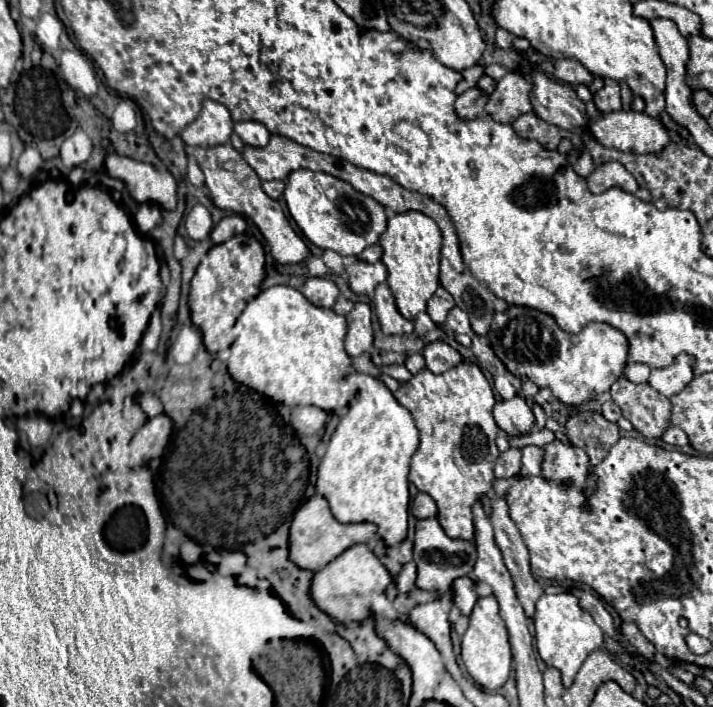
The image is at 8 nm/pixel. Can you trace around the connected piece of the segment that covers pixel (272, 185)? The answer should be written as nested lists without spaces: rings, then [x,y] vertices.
[[[264,181],[262,183],[262,189],[264,189],[264,193],[268,195],[268,197],[272,197],[272,199],[280,199],[282,197],[282,191],[284,191],[284,181]]]

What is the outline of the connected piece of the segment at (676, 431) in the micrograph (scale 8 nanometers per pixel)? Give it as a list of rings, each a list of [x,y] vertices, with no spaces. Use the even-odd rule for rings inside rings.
[[[670,425],[664,433],[662,433],[662,437],[660,437],[664,443],[668,443],[668,445],[676,445],[676,447],[686,447],[688,445],[688,437],[686,437],[686,433],[680,429],[680,427],[674,427],[674,425]]]

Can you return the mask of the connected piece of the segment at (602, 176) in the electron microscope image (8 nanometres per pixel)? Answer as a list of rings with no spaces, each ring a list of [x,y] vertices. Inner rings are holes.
[[[616,161],[596,167],[588,175],[586,183],[588,183],[590,193],[594,193],[594,195],[600,195],[600,193],[604,193],[604,191],[608,191],[612,187],[618,187],[618,189],[622,189],[626,193],[636,193],[638,191],[636,179]]]

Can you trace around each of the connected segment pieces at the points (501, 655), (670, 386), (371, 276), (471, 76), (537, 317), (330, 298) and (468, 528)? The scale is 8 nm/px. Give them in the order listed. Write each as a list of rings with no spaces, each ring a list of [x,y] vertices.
[[[494,595],[480,597],[470,613],[470,623],[462,637],[462,661],[468,675],[488,691],[498,691],[510,675],[512,653],[510,653],[510,643],[508,643],[508,631],[498,613],[498,603]]]
[[[680,353],[672,365],[662,369],[652,369],[648,383],[666,397],[676,395],[678,391],[682,391],[682,387],[686,387],[686,383],[690,383],[692,365],[694,365],[692,355]]]
[[[354,259],[348,267],[346,267],[346,275],[348,275],[348,285],[354,293],[358,295],[374,295],[374,289],[378,283],[386,281],[386,267],[378,261],[378,263],[366,263],[366,261],[358,261]]]
[[[474,65],[474,67],[468,67],[468,69],[464,69],[462,73],[462,79],[460,79],[460,83],[456,85],[456,89],[454,89],[454,93],[464,93],[466,89],[472,89],[474,85],[476,85],[476,81],[484,75],[484,67],[480,67],[480,65]]]
[[[508,307],[504,313],[496,313],[488,339],[494,353],[512,375],[526,377],[538,387],[550,387],[554,397],[558,397],[562,403],[568,405],[580,405],[594,399],[600,393],[610,391],[614,379],[624,375],[624,367],[628,359],[628,339],[624,337],[622,331],[614,329],[612,325],[588,323],[580,333],[568,333],[560,329],[550,315],[528,307]]]
[[[310,277],[306,283],[304,283],[304,289],[302,289],[302,295],[316,307],[326,307],[330,309],[334,303],[336,303],[336,297],[338,297],[338,287],[332,279],[324,279],[324,277]]]
[[[462,361],[456,367],[448,369],[446,373],[434,375],[428,369],[418,371],[408,381],[404,381],[396,391],[394,397],[402,403],[414,417],[416,427],[420,431],[420,447],[412,457],[410,463],[410,481],[416,485],[418,491],[428,493],[438,505],[438,521],[442,523],[448,535],[470,539],[474,541],[474,523],[472,523],[472,505],[482,495],[496,495],[492,491],[494,481],[494,459],[500,455],[496,447],[496,421],[492,417],[492,407],[496,397],[492,387],[478,365]]]

